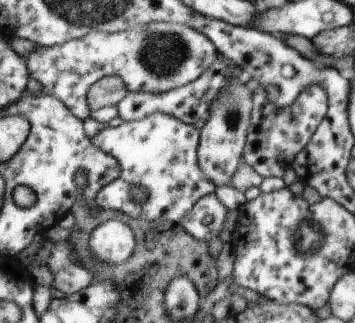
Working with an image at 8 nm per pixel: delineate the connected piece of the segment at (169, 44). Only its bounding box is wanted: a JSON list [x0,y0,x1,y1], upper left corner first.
[26,22,219,120]

